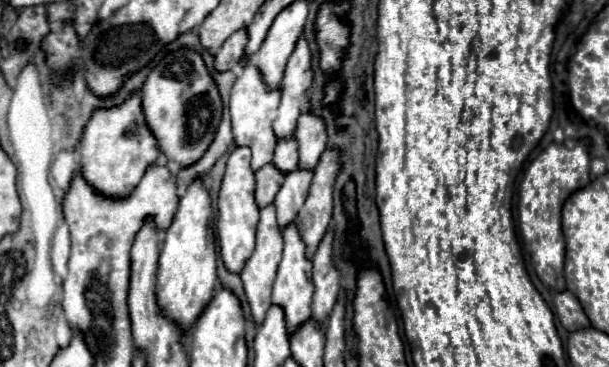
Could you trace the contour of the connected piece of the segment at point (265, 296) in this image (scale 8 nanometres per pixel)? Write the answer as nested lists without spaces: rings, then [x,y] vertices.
[[[269,205],[269,207],[261,209],[261,219],[259,219],[259,225],[257,225],[257,245],[255,245],[255,251],[249,257],[249,261],[247,261],[247,265],[241,273],[243,291],[245,291],[245,297],[247,297],[255,327],[259,327],[263,323],[265,313],[271,307],[271,289],[273,289],[277,265],[281,261],[281,251],[283,251],[283,237],[281,237],[281,231],[277,227],[277,221],[275,221],[275,207]]]

